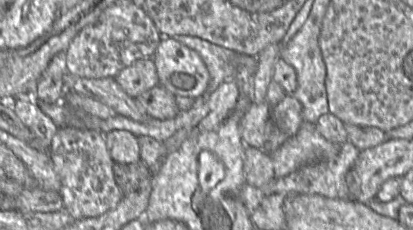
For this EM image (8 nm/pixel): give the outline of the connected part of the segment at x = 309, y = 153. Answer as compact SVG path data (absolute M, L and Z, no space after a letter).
M304 121L298 132L272 154L275 175L284 177L305 164L331 158L340 145L327 141L315 124Z

